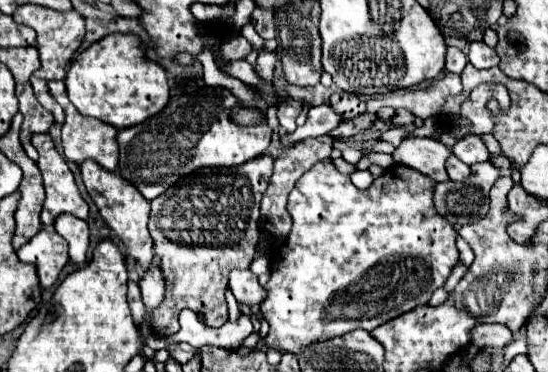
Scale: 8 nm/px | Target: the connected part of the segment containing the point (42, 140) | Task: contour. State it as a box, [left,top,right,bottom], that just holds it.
[32,134,88,226]

